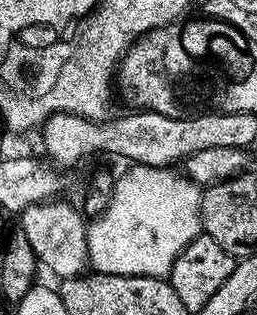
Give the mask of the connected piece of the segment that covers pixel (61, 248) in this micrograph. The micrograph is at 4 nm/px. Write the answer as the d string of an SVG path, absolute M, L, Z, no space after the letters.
M49 200L21 210L18 215L18 230L25 234L33 246L37 263L56 273L57 279L73 278L85 273L88 266L88 227L86 218L79 209L68 202Z

